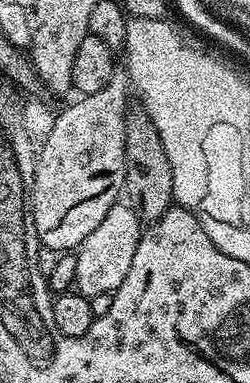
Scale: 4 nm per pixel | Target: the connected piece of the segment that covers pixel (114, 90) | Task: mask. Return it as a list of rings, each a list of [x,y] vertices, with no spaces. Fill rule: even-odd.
[[[114,78],[105,88],[82,95],[70,108],[60,109],[54,120],[46,144],[35,166],[37,191],[31,197],[33,221],[37,239],[44,247],[54,248],[58,254],[76,249],[77,245],[103,222],[107,210],[118,203],[125,187],[125,88],[124,79]]]

